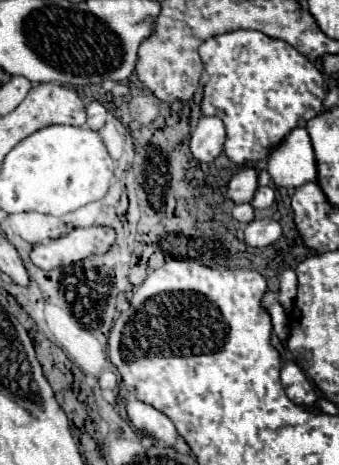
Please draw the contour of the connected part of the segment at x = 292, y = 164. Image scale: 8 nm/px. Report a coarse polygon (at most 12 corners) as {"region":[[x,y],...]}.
{"region":[[291,131],[267,159],[277,187],[317,181],[309,133]]}

